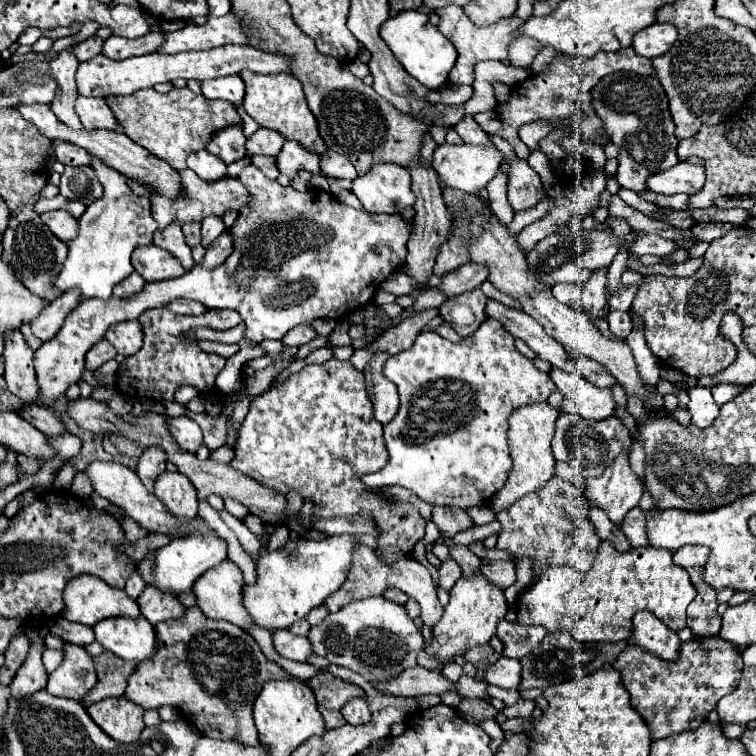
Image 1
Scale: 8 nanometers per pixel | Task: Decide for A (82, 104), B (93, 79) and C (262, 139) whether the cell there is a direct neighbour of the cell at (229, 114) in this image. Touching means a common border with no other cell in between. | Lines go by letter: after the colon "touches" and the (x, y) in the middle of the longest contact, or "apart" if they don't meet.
A: touches (112, 113)
B: touches (129, 93)
C: apart

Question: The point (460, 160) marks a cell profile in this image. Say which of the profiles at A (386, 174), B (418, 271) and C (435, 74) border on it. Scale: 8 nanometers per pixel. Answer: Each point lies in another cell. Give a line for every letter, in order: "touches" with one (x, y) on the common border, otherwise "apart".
A: apart
B: touches (433, 167)
C: apart

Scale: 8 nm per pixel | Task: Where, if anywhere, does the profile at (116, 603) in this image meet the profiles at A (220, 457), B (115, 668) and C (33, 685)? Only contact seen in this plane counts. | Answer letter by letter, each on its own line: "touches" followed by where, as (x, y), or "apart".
A: apart
B: apart
C: apart

